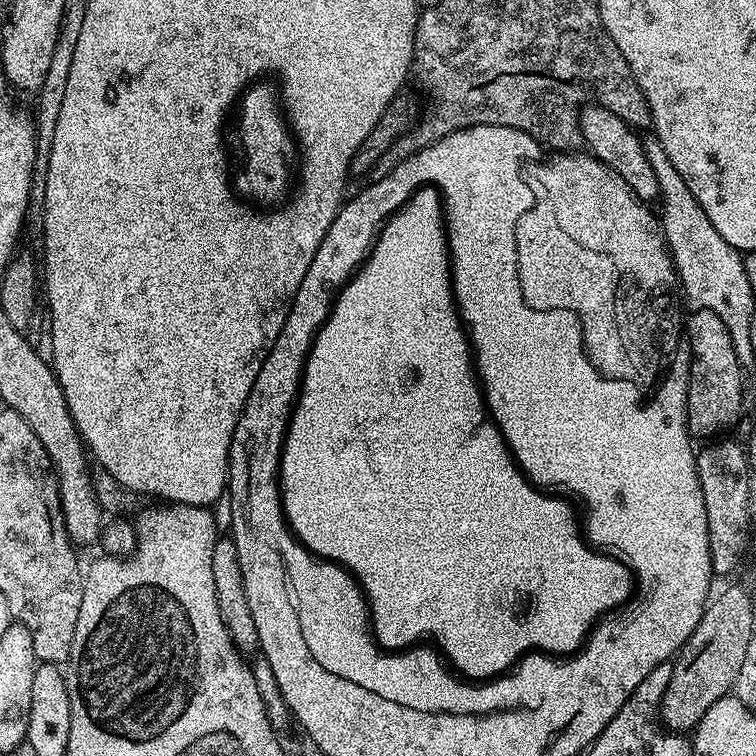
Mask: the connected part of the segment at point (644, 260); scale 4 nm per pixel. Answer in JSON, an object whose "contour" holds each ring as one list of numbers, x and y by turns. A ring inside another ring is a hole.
{"contour":[[580,150,554,155,553,164,548,164,542,170,543,181,550,184,551,199,555,205,556,216,560,224,567,229,581,244,595,248,599,252,608,252,613,256,618,266,626,266,629,270,641,270,648,273,650,278,656,278,660,285,677,281,676,265,672,262,672,253,668,250,668,243,664,241,664,229,661,221,651,212,645,201,639,200,628,188,618,182,614,170,605,168,604,164,591,154],[592,172,600,172,593,182,592,188,588,183,592,180]]}

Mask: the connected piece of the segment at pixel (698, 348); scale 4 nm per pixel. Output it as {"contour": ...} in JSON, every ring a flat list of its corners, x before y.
{"contour":[[705,308,693,309,692,316,686,320,686,336,690,338,690,350,692,358,688,365,688,377,686,380,685,408,687,410,687,426,689,435,693,439,706,440,721,435,726,428,731,429,740,419,742,409,742,371,743,367,734,354,733,339,729,330,722,323,722,318,712,310]]}

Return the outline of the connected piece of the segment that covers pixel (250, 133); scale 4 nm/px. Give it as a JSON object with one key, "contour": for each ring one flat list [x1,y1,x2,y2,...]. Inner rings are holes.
{"contour":[[252,84,245,90,240,100,240,109,236,112,236,156,240,159,240,165,236,168,236,188,246,199,256,204,276,204,287,194,288,183,292,180,292,159,296,156,296,144,284,121,280,96,274,85]]}

